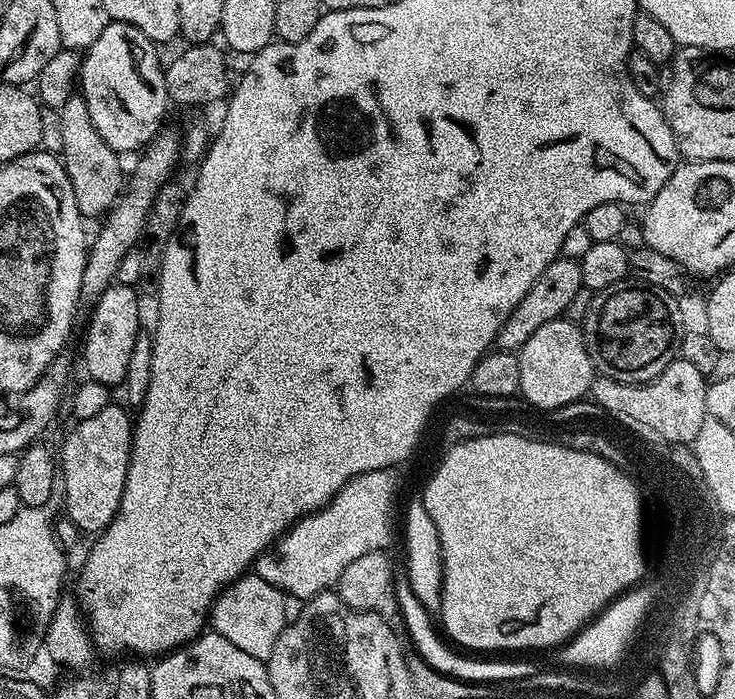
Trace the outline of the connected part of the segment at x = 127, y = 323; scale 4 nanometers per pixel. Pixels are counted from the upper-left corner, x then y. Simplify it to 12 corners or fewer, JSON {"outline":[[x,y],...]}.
{"outline":[[111,283],[91,305],[84,368],[123,385],[142,331],[140,296]]}

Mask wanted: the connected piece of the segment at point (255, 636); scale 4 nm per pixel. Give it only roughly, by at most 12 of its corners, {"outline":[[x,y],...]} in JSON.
{"outline":[[245,574],[216,597],[211,627],[267,662],[285,593]]}

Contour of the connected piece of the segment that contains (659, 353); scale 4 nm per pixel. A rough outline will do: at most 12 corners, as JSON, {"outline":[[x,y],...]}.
{"outline":[[639,282],[595,293],[593,369],[646,384],[678,356],[675,295]]}

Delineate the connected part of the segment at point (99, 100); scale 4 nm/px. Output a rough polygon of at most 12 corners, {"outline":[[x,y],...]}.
{"outline":[[112,20],[83,53],[79,91],[117,154],[170,108],[157,45]]}

